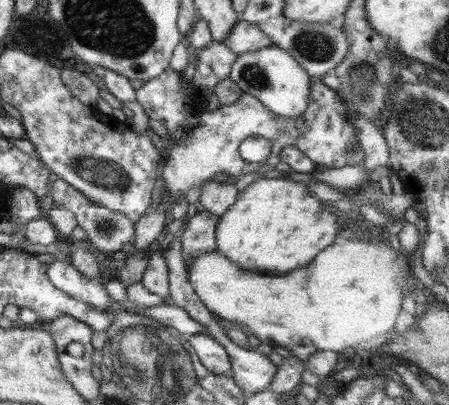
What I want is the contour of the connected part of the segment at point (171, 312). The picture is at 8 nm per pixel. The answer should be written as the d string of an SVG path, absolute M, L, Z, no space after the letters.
M127 299L122 301L113 300L113 304L119 306L121 312L131 312L131 314L151 318L151 320L172 326L173 329L179 330L185 336L207 332L207 328L201 322L191 318L191 314L187 310L177 305L163 302L161 305L145 307L145 305L139 305Z

